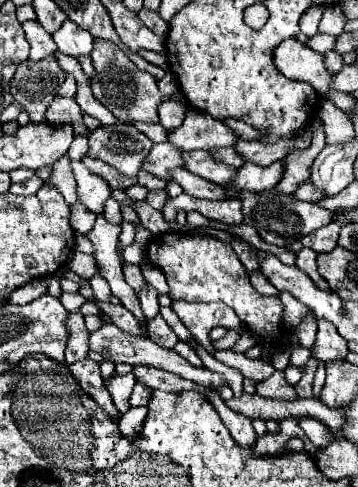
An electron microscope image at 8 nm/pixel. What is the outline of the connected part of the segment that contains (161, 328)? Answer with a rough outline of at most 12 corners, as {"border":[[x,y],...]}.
{"border":[[161,315],[147,323],[149,339],[173,349],[179,337]]}

